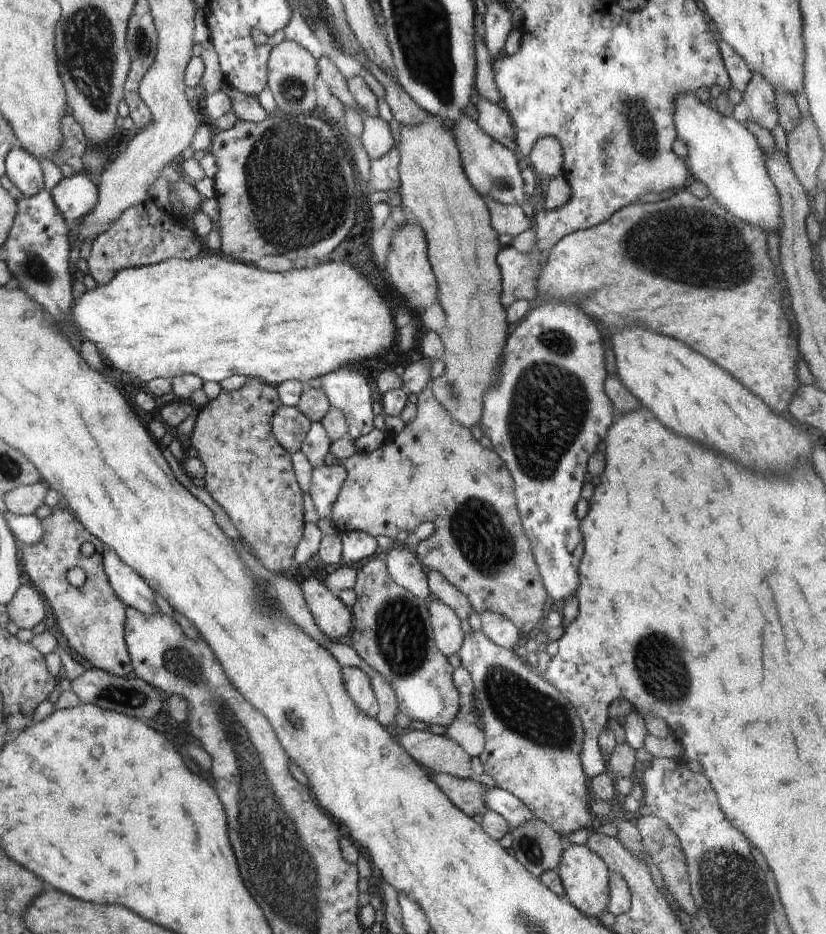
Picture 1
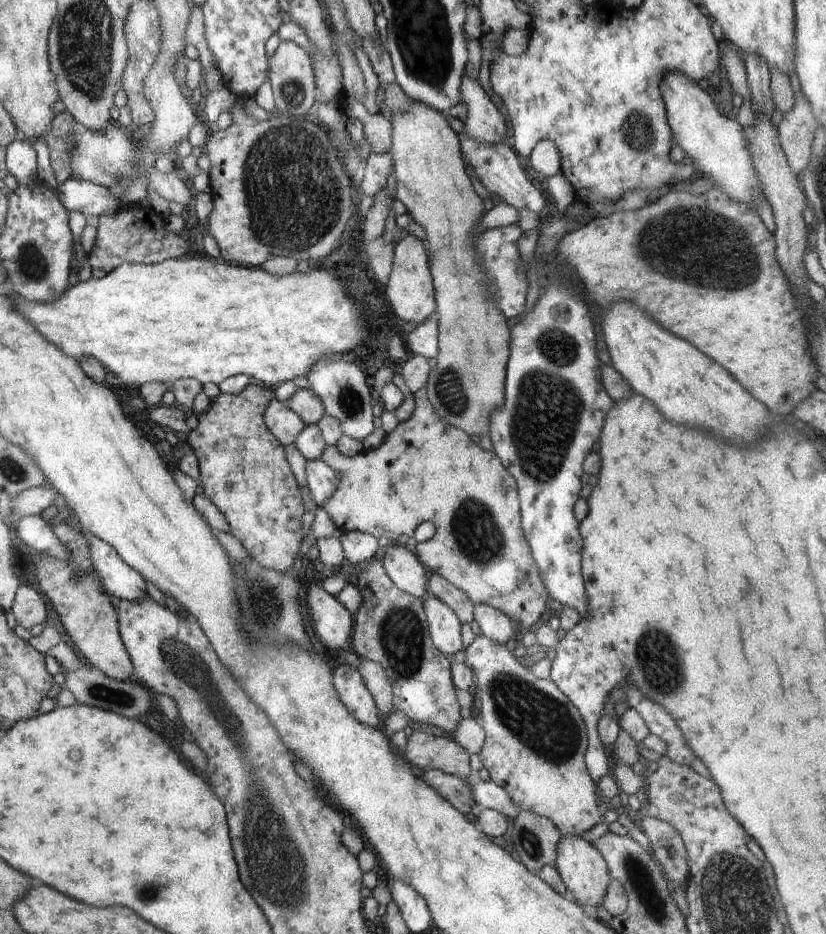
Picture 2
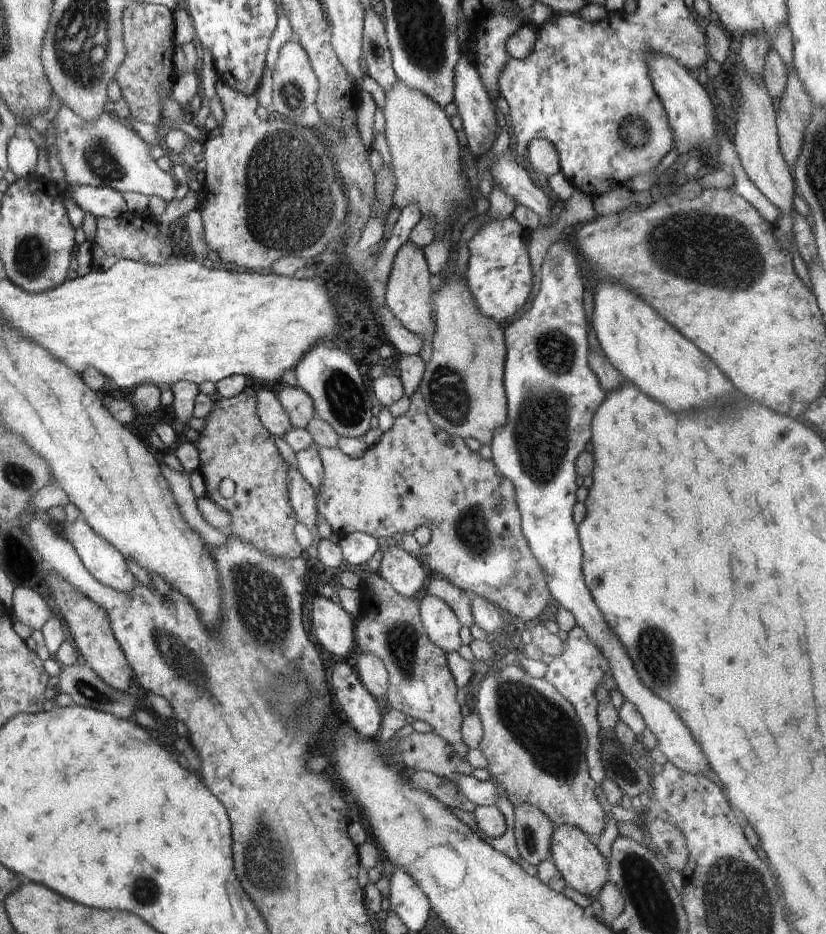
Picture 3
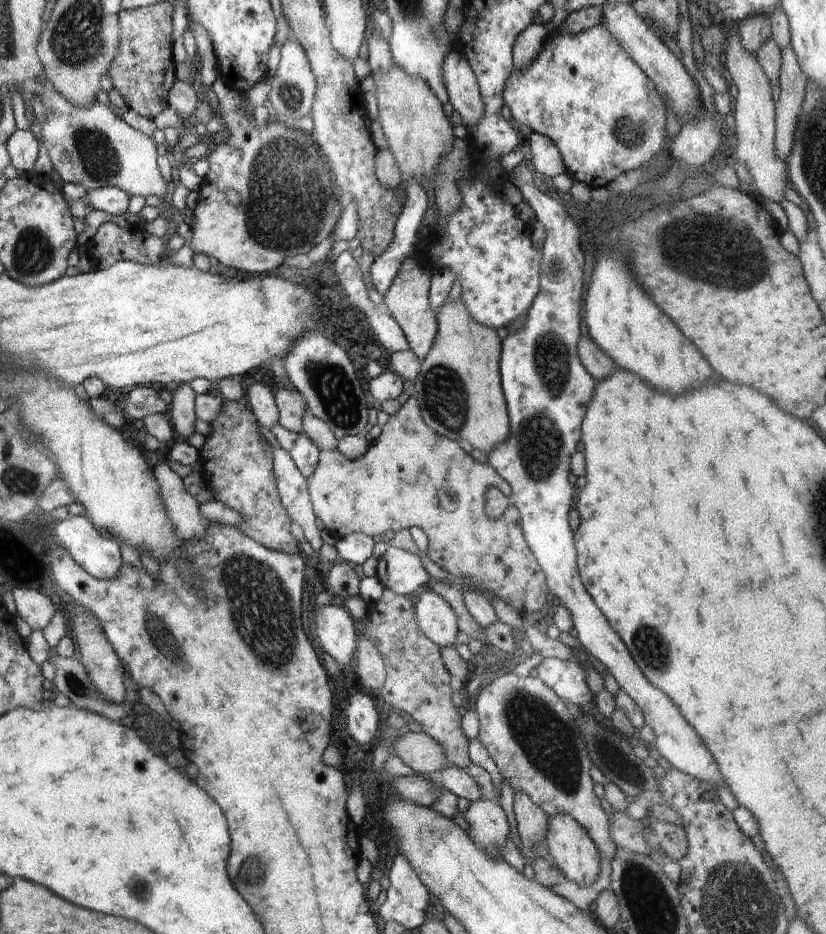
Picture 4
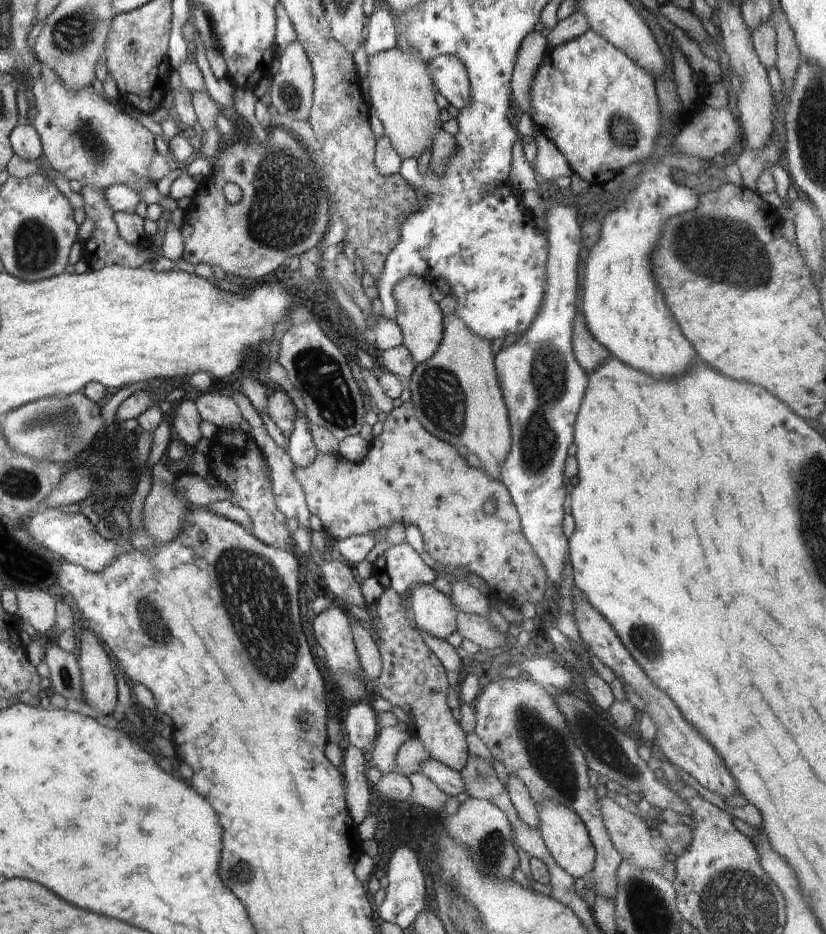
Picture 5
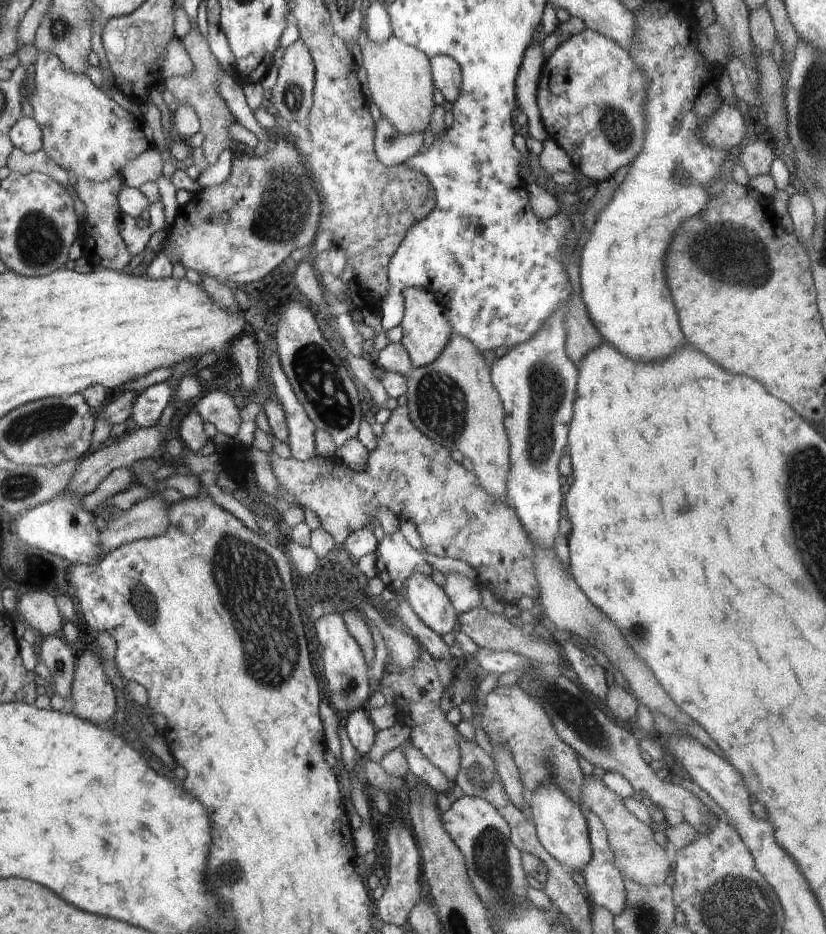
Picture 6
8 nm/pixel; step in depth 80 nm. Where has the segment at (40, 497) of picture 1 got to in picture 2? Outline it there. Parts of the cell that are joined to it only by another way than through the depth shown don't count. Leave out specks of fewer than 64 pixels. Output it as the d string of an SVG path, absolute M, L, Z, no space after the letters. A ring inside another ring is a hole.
M49 484L24 490L12 498L11 519L18 520L21 517L41 515L60 495L61 493Z

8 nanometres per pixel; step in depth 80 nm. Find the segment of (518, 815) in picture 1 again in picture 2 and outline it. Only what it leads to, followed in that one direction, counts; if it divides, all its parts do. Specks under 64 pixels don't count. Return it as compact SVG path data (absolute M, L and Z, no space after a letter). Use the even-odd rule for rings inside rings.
M473 771L463 780L470 786L470 792L472 792L472 798L476 804L485 807L485 809L496 810L504 817L512 818L513 821L518 818L518 812L520 812L518 806L492 780L483 782L476 771Z

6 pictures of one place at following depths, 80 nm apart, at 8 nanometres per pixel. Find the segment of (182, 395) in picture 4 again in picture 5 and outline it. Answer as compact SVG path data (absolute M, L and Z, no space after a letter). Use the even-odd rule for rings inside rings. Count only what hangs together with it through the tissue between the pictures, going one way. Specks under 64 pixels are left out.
M183 400L181 403L176 408L172 426L187 447L194 450L196 444L202 439L202 432L200 431L202 420L192 400Z

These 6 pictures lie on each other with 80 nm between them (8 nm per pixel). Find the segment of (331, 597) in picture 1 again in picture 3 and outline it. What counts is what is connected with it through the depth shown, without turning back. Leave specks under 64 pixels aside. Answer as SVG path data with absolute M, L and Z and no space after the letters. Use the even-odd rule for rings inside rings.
M316 596L312 600L312 628L318 642L330 654L352 660L357 652L355 619L341 605Z

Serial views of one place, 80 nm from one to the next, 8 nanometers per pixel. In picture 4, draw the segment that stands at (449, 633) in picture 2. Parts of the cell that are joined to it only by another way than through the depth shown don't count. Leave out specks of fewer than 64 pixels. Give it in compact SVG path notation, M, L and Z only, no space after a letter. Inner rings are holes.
M433 589L424 590L414 606L416 622L436 646L456 647L457 617L450 604Z

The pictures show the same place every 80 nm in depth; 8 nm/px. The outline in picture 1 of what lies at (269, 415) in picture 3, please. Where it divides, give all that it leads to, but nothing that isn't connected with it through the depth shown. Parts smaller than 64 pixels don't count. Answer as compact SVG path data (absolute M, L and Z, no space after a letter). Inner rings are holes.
M283 405L276 408L276 412L270 420L276 441L289 454L300 451L300 446L310 430L311 424L310 420L296 407Z

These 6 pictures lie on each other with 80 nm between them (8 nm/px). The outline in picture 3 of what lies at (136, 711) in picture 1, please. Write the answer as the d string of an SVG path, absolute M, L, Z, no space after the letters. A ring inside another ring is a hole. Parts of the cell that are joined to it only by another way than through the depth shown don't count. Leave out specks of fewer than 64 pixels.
M86 664L62 665L61 671L56 689L71 696L77 706L112 714L116 718L130 718L134 708L145 704L143 695L134 698L129 692L116 692L104 684Z

